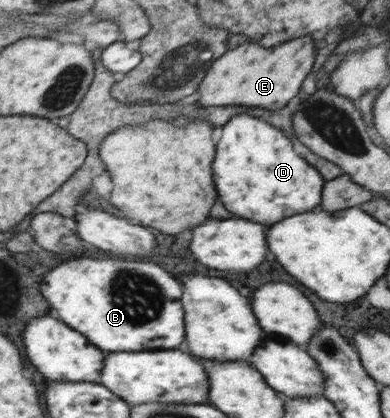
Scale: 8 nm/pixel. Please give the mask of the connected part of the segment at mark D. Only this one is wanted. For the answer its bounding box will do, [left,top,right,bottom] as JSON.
[215,115,326,225]

